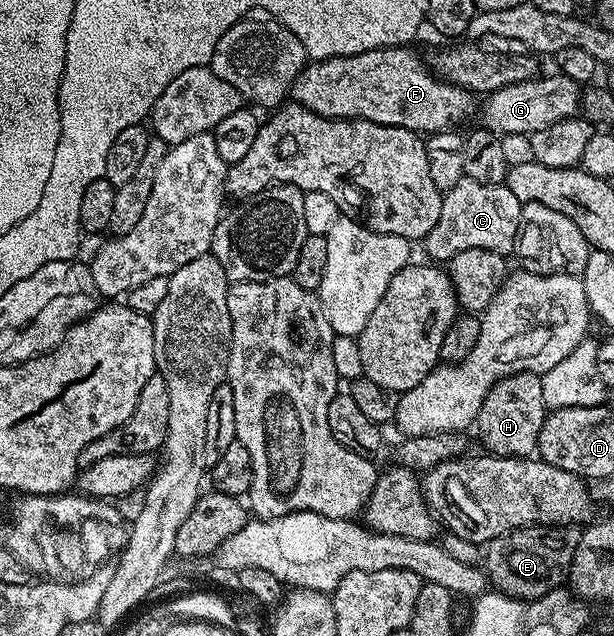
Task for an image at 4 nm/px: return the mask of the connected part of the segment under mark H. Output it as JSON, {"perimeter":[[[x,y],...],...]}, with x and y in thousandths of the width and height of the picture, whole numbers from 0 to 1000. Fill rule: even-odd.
{"perimeter":[[[855,583],[821,593],[801,605],[788,624],[788,637],[782,637],[775,673],[779,671],[779,684],[796,711],[826,719],[863,719],[875,711],[879,675],[891,651],[881,590]]]}

